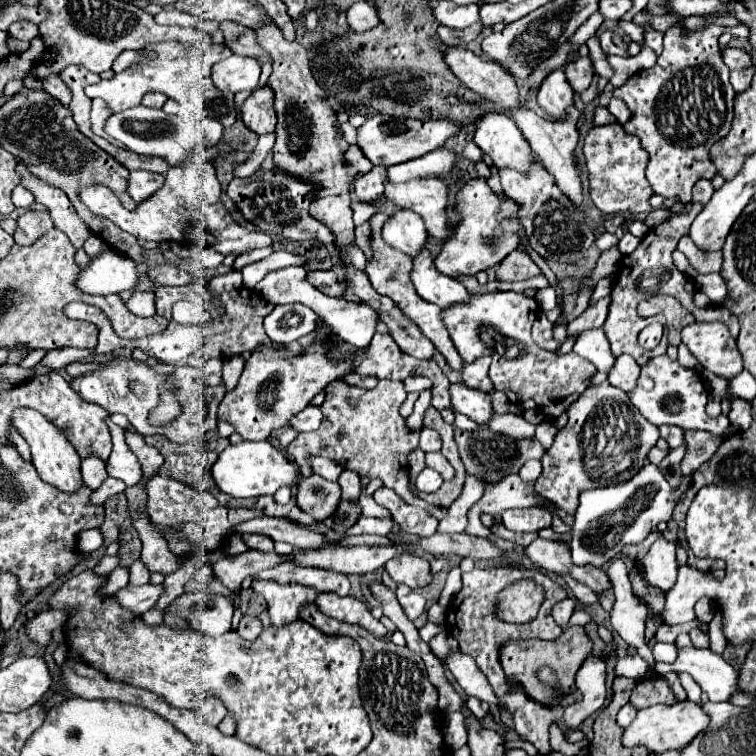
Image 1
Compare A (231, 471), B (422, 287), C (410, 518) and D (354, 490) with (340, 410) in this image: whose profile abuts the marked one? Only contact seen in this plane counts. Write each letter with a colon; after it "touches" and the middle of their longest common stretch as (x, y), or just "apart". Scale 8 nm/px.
A: touches (294, 461)
B: apart
C: touches (395, 492)
D: touches (353, 471)

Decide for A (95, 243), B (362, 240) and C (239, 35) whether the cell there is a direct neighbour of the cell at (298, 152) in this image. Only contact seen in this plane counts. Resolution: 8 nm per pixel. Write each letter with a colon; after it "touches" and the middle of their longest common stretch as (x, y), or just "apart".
A: apart
B: touches (353, 235)
C: touches (266, 52)

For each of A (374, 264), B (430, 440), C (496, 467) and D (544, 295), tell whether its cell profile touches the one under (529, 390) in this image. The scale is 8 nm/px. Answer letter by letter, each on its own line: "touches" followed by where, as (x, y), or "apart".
A: touches (450, 337)
B: apart
C: apart
D: touches (536, 301)

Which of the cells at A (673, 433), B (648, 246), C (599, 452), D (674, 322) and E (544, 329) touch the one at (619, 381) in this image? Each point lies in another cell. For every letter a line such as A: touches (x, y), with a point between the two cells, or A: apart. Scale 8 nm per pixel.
A: apart
B: touches (630, 356)
C: touches (618, 387)
D: apart
E: apart

